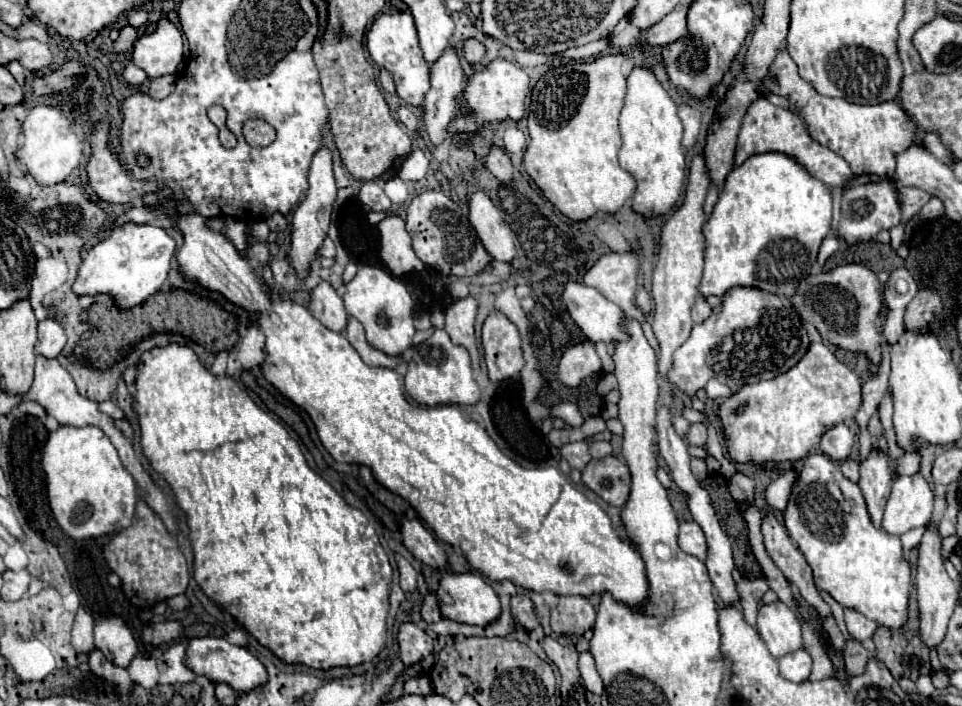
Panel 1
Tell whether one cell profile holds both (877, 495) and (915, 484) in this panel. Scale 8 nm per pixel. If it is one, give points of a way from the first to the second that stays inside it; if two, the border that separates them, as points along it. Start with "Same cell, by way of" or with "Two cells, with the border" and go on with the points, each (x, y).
Two cells, with the border (881, 528), (881, 521), (883, 518), (885, 505), (887, 499), (889, 498), (890, 490), (892, 489), (892, 484), (895, 476)

